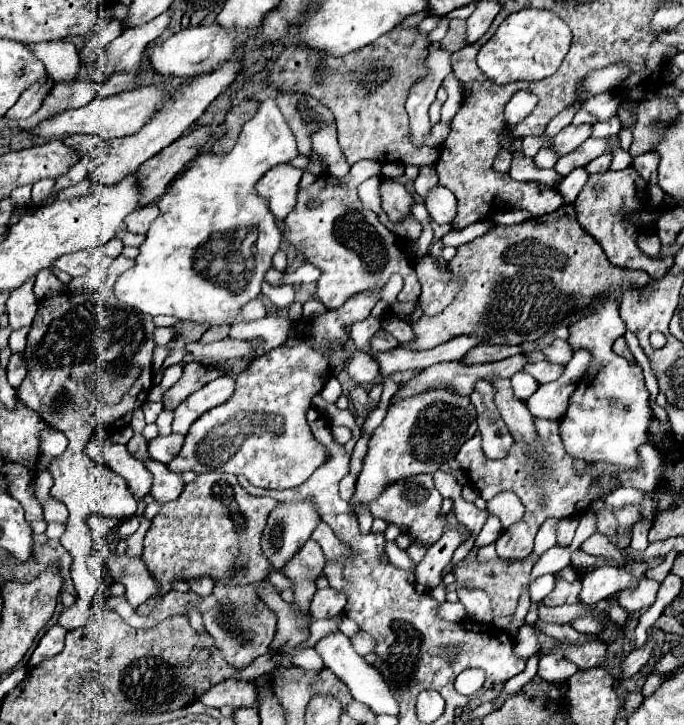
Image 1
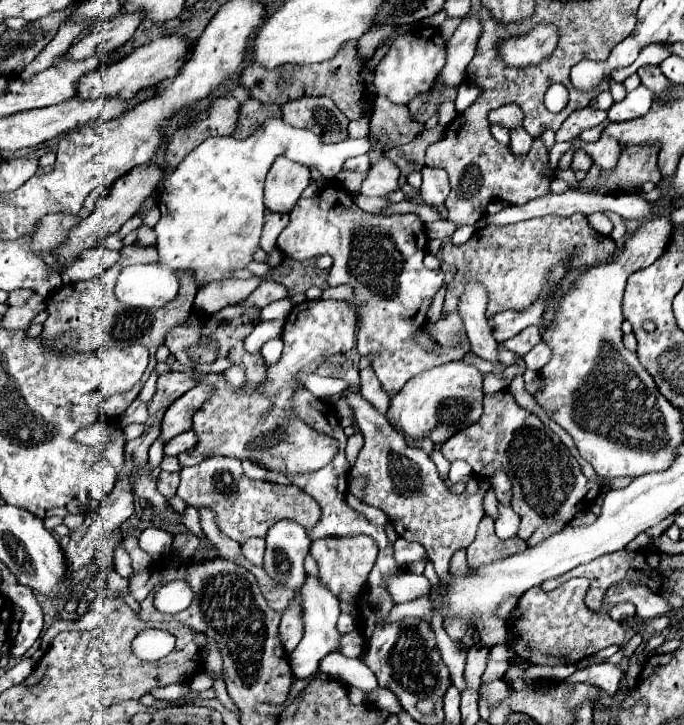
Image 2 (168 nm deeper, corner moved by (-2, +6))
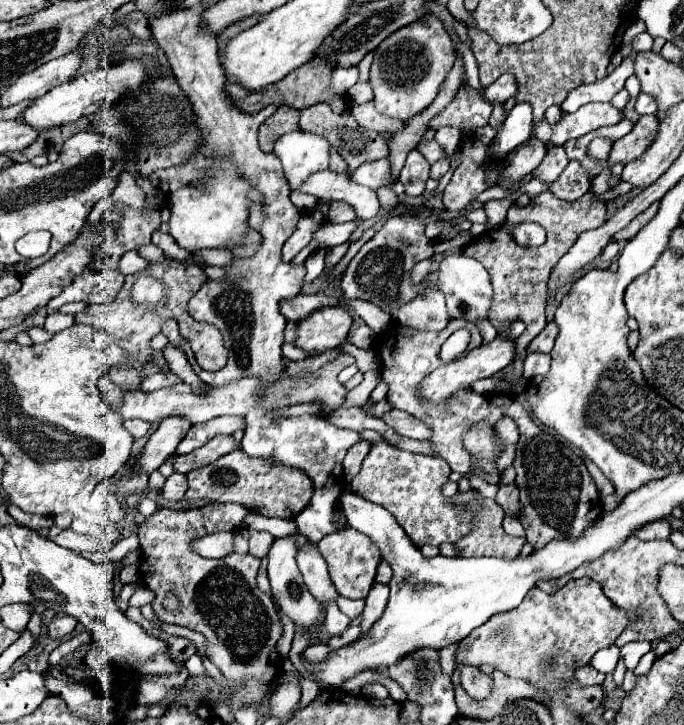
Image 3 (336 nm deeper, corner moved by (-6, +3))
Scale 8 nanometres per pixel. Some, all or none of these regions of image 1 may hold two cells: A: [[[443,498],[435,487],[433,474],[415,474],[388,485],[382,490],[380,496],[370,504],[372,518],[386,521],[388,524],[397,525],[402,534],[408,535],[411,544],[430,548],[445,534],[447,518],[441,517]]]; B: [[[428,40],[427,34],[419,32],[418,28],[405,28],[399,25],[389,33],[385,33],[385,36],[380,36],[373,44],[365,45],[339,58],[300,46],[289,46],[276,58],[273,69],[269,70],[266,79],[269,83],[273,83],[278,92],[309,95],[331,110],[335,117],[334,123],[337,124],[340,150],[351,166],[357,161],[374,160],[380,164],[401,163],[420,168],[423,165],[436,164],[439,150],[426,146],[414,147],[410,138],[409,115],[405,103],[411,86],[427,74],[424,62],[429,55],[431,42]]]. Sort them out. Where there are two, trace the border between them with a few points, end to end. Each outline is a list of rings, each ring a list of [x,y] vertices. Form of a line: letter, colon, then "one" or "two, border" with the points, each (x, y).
A: one
B: one

